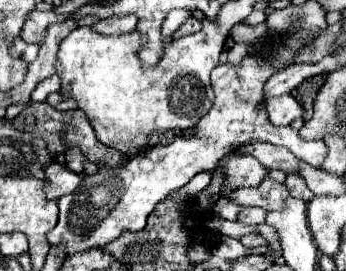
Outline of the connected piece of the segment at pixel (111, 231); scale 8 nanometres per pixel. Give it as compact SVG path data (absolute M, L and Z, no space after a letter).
M247 55L241 65L217 65L211 73L211 85L215 101L211 111L195 125L193 137L177 137L171 145L155 145L145 155L135 155L123 169L99 169L97 175L85 175L81 185L61 197L57 227L49 233L51 245L65 245L65 255L105 249L123 231L141 231L147 225L147 217L159 201L171 191L187 185L197 173L213 171L217 163L231 151L251 141L267 141L279 147L287 147L295 157L321 169L327 157L327 145L323 141L303 141L291 127L273 127L267 121L263 109L263 83L275 73L265 67L265 59Z

